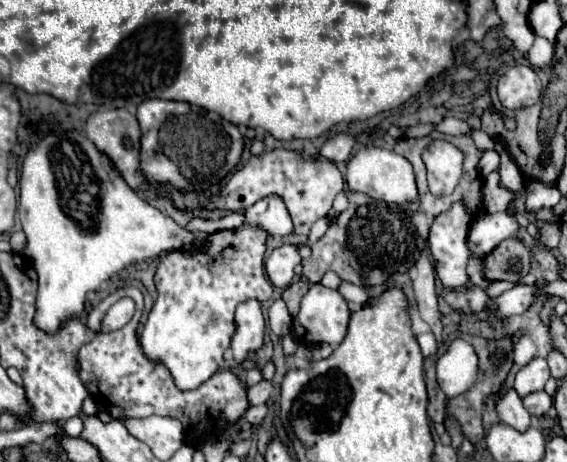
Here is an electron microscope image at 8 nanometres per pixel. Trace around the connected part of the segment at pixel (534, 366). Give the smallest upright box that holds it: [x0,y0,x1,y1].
[514,359,550,397]

